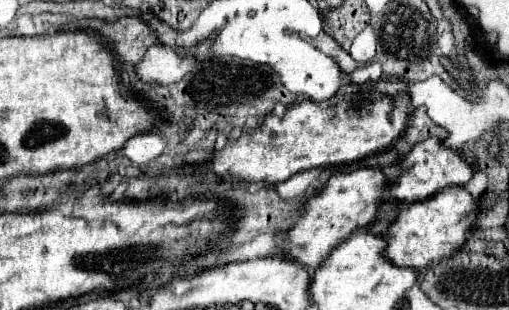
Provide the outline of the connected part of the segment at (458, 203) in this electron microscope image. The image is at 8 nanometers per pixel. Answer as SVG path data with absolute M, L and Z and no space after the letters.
M446 187L424 201L416 201L408 207L404 205L390 223L388 231L382 235L386 241L382 255L398 267L410 267L416 271L424 269L430 261L452 255L466 241L466 235L478 217L478 205L480 201L474 199L464 187Z

